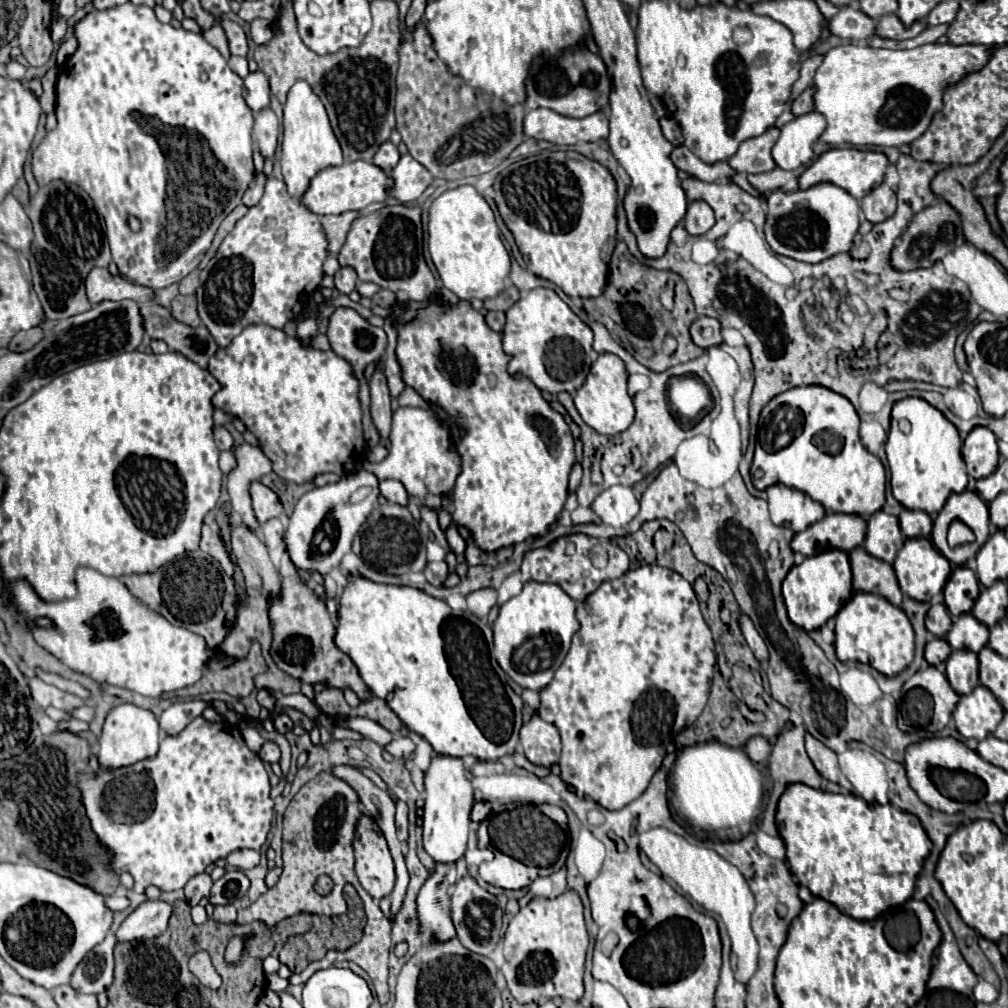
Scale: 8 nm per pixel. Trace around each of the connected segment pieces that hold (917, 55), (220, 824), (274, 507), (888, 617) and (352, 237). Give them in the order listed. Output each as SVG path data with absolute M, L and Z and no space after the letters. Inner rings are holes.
M923 44L913 50L885 50L871 46L837 46L831 48L815 74L815 110L827 118L827 130L821 142L853 144L853 146L903 146L919 138L933 116L941 110L945 88L959 84L967 74L979 72L991 58L993 48L983 44Z
M203 716L195 718L195 720L193 720L187 728L183 728L177 736L163 736L163 740L161 740L161 744L159 744L159 752L157 752L157 756L153 756L153 758L149 758L149 760L141 760L141 762L137 762L137 764L131 764L129 768L115 768L115 770L99 768L95 774L85 774L85 772L81 772L81 802L85 804L85 814L89 816L89 822L91 822L91 828L93 828L93 832L95 832L95 836L97 836L97 838L101 840L101 844L105 844L105 848L109 848L109 852L113 854L111 868L113 868L113 870L121 870L121 872L129 872L129 874L135 878L135 890L137 890L139 894L145 892L147 886L157 886L157 888L163 890L163 892L173 892L173 890L185 888L185 884L187 884L195 874L205 872L205 868L207 868L209 864L213 864L215 860L219 860L219 858L227 858L231 852L235 852L235 850L239 850L239 848L253 848L253 850L259 850L259 848L265 844L265 840L267 840L267 832L271 830L271 818L273 818L273 800L269 798L269 778L267 778L267 770L265 770L263 760L261 760L255 752L251 752L251 750L247 748L245 740L243 740L243 736L241 736L239 726L229 724L229 722L207 722ZM105 784L109 784L109 792L105 792L105 802L103 802L103 790L105 790ZM139 800L141 800L141 808L139 808ZM113 820L121 820L121 824L119 824L119 822L113 822Z
M261 482L251 484L251 498L253 498L255 516L261 524L267 522L269 518L277 518L283 514L283 504L281 504L279 496L271 488L263 486Z
M855 592L849 604L845 604L845 608L841 608L841 612L835 616L835 620L835 650L839 660L871 664L885 676L897 676L911 664L915 648L913 626L907 614L883 596Z
M389 204L371 214L359 216L347 234L347 242L341 248L337 260L341 266L353 266L359 280L391 290L399 304L409 300L429 300L437 294L435 278L423 258L423 228L419 206Z

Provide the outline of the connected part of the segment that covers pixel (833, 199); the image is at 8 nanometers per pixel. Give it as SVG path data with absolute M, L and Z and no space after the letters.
M829 182L815 184L809 190L795 190L789 194L775 190L767 196L767 206L769 206L769 212L767 212L767 222L765 222L765 236L767 236L769 246L777 254L789 256L789 258L795 258L801 262L817 264L839 252L849 252L849 248L853 244L853 236L859 230L859 202L843 188L829 184Z

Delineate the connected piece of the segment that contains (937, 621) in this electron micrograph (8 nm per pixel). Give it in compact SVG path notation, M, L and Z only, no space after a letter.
M933 604L929 608L925 626L937 638L943 638L949 632L949 628L951 628L951 616L949 616L949 610L945 608L945 604Z

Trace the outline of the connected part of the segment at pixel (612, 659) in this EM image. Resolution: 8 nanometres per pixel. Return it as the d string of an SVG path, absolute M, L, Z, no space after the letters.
M653 564L653 566L639 566L635 570L625 572L617 580L603 582L593 594L587 596L587 600L583 604L577 606L577 620L579 620L581 628L573 636L571 650L565 656L561 668L555 672L549 688L543 688L539 692L541 706L539 706L537 714L545 722L555 724L559 734L561 734L561 742L563 742L561 760L559 760L561 778L569 786L573 786L577 792L587 794L589 798L593 798L603 808L607 808L607 810L619 810L619 808L627 806L629 802L633 802L637 796L641 796L645 792L649 780L653 778L653 774L661 766L661 760L665 756L665 744L669 744L671 738L675 734L679 734L689 722L695 722L699 718L699 714L701 714L701 710L703 710L703 706L705 706L705 702L709 698L713 668L715 668L715 660L717 660L717 656L715 656L715 644L713 644L713 638L711 638L711 630L709 630L709 626L705 624L705 620L701 616L699 602L697 602L697 596L693 592L691 584L681 574L677 574L675 570L663 568L663 566L657 566L657 564Z

